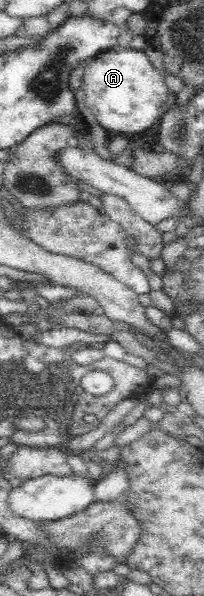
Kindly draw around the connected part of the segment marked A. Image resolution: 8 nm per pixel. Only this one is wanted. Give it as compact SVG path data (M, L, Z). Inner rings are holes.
M116 44L93 59L87 60L83 66L82 76L80 88L84 90L85 106L92 110L92 114L105 130L112 130L116 134L140 134L158 122L164 102L168 98L168 87L162 74L150 63L143 50L123 48Z

